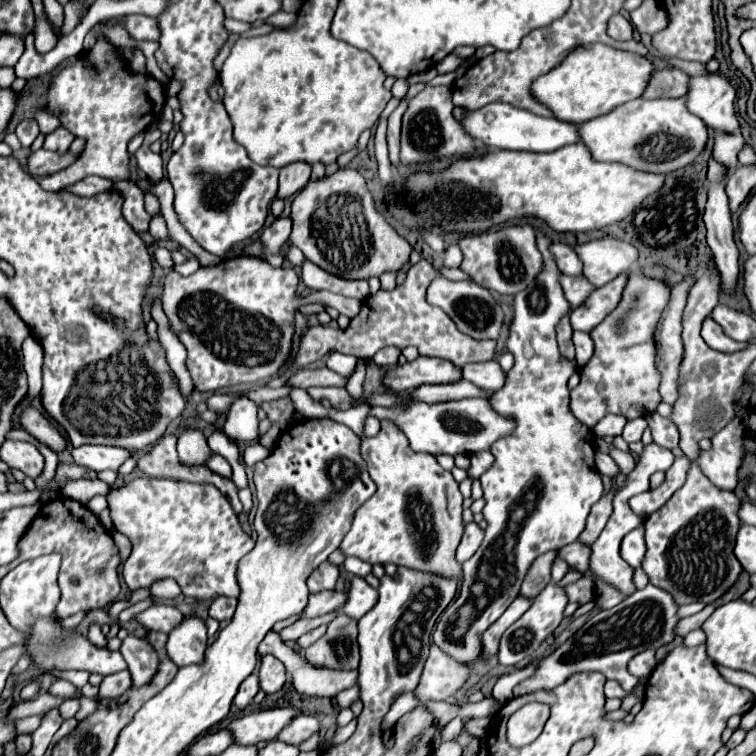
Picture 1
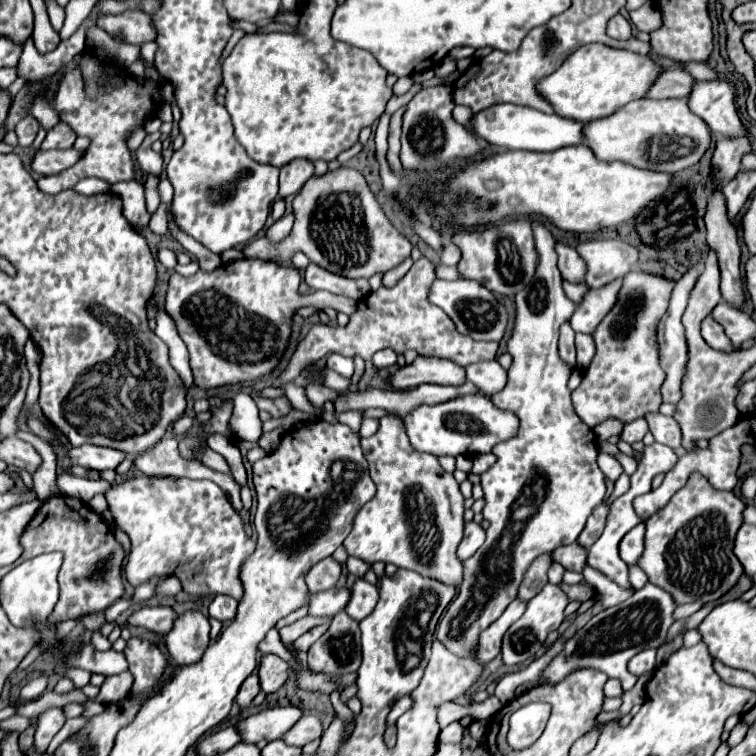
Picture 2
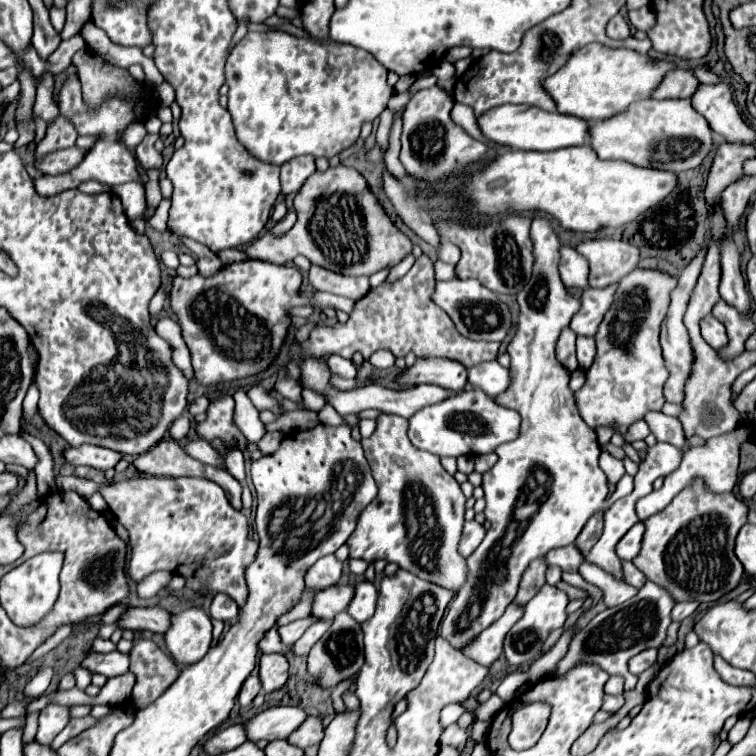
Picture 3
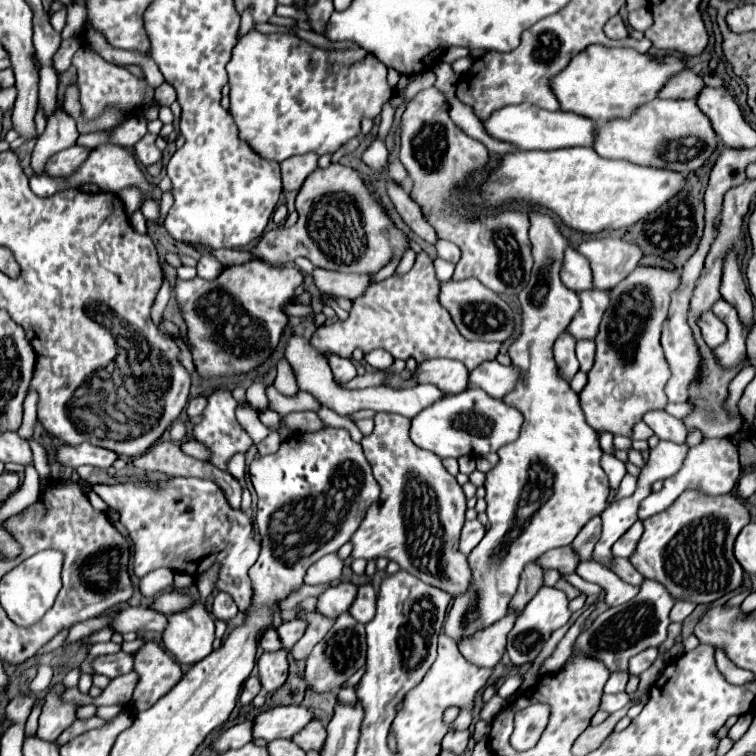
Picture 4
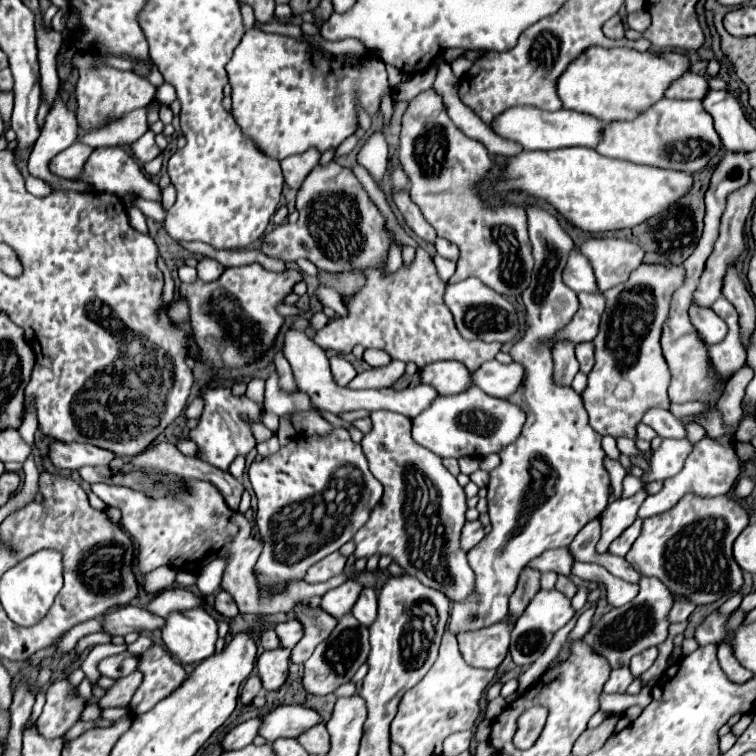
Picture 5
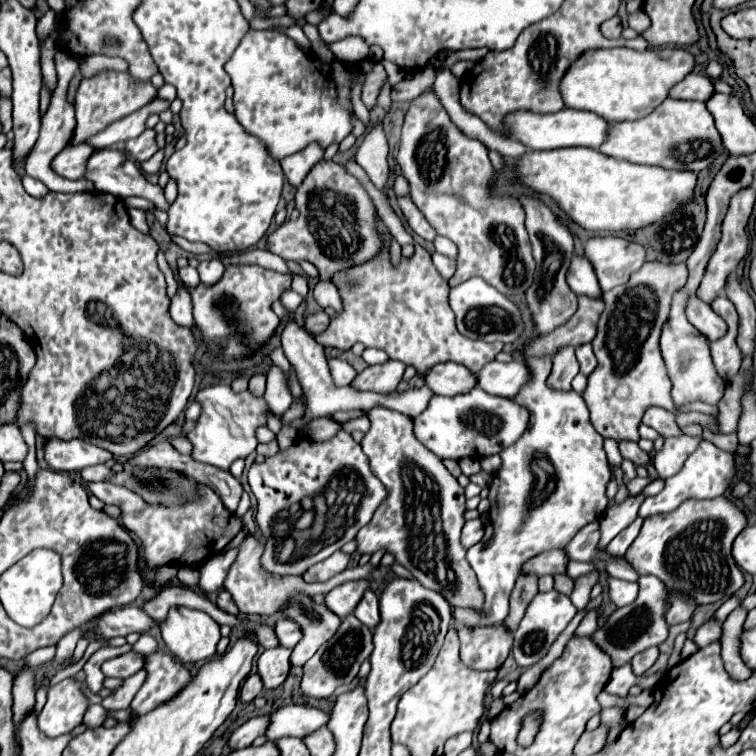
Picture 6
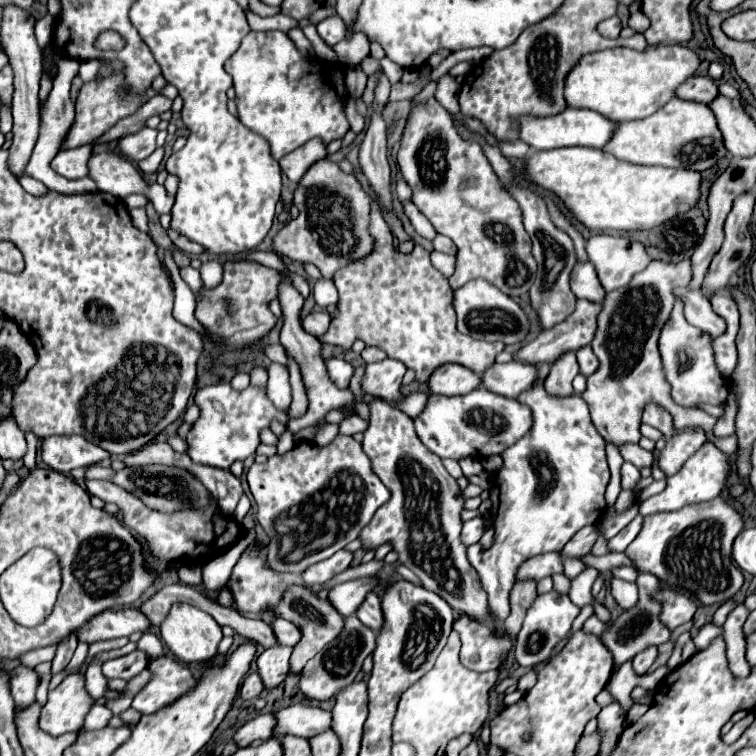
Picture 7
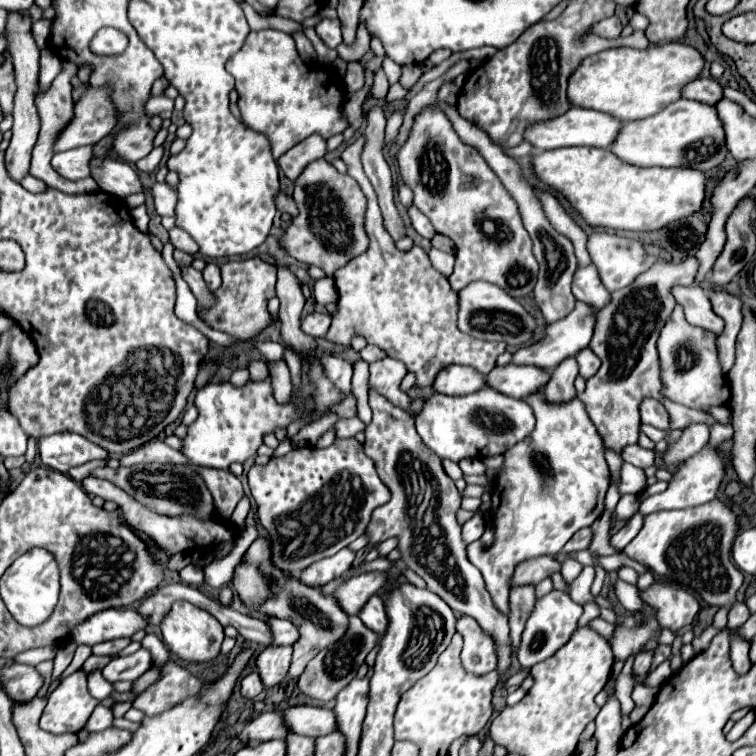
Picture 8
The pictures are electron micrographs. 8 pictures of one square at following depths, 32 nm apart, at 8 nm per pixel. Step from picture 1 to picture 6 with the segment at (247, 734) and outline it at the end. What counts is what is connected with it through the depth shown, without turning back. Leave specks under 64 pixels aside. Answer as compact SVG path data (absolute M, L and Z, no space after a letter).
M292 704L292 706L284 706L274 710L268 716L268 732L264 732L266 740L278 740L282 736L306 736L308 732L314 732L320 726L328 724L328 714L318 710L318 708L310 708L310 706L300 706L300 704Z

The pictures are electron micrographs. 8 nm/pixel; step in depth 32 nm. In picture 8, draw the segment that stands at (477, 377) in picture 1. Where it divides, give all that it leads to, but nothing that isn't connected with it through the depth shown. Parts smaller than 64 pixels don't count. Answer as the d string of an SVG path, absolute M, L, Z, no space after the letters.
M506 364L506 366L496 366L492 372L486 376L486 386L504 392L506 396L512 398L524 398L540 388L546 386L550 374L542 372L540 368L532 366L520 366L520 364Z

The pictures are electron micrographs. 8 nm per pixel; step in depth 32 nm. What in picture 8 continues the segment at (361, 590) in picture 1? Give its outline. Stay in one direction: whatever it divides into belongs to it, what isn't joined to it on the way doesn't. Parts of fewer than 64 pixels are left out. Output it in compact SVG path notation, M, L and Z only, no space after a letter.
M370 596L370 600L364 604L364 608L360 610L360 620L374 632L384 634L386 626L388 626L388 616L384 610L384 602L380 596Z

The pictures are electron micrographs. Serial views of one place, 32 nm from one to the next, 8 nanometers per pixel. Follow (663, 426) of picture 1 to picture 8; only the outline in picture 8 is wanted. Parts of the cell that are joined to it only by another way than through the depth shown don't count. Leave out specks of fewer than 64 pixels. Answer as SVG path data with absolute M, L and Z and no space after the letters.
M652 398L644 400L642 406L640 406L640 412L642 412L642 422L644 424L656 426L656 428L670 434L670 416L668 416L666 408L658 400L652 400Z

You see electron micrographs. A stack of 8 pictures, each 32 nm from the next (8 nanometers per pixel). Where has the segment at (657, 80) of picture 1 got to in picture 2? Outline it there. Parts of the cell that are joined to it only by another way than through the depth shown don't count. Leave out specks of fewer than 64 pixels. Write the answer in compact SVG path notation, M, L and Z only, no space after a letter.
M664 70L652 84L652 90L648 90L648 98L686 98L692 92L694 78L682 70Z

